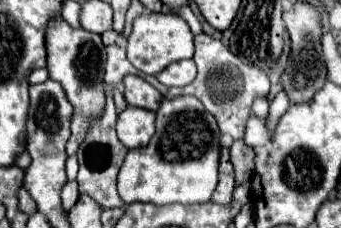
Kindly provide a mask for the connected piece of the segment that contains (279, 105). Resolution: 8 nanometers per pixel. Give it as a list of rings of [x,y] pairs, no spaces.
[[[281,91],[281,93],[271,101],[271,107],[269,107],[269,115],[267,115],[267,125],[269,125],[269,129],[275,129],[275,121],[279,121],[279,115],[283,115],[287,109],[289,109],[289,99],[287,99],[287,93]]]

